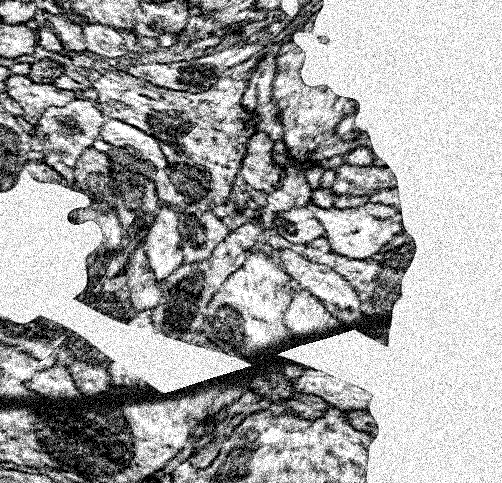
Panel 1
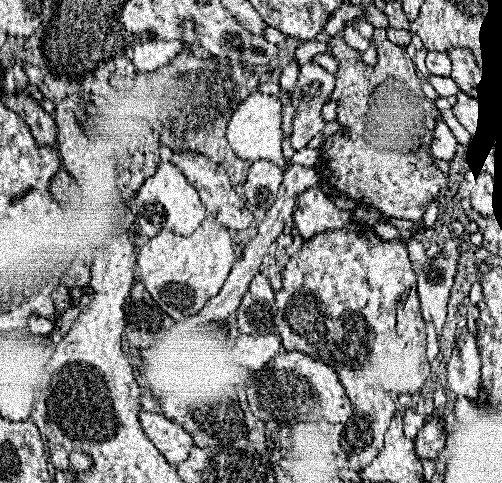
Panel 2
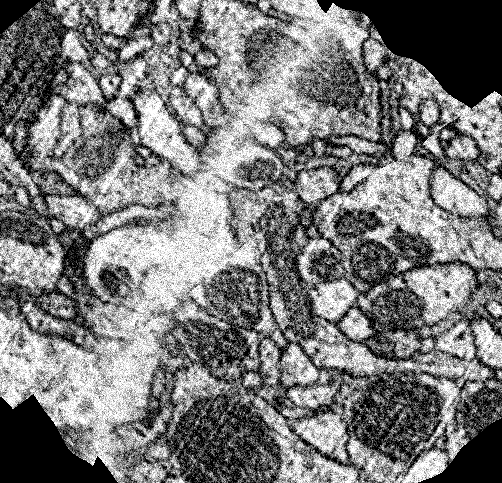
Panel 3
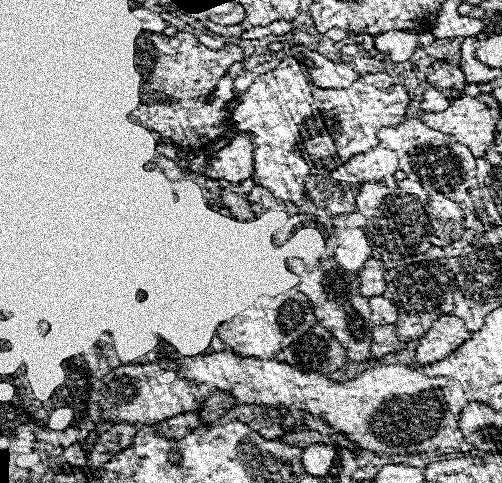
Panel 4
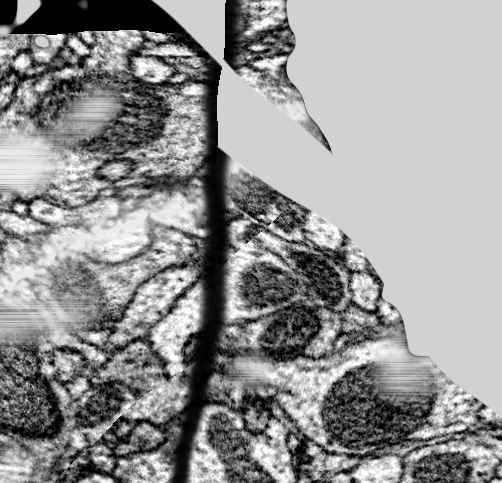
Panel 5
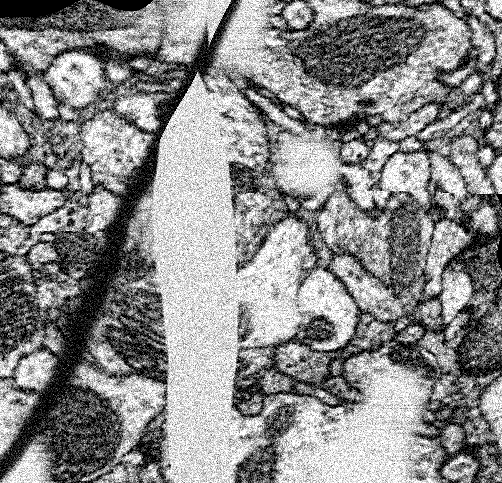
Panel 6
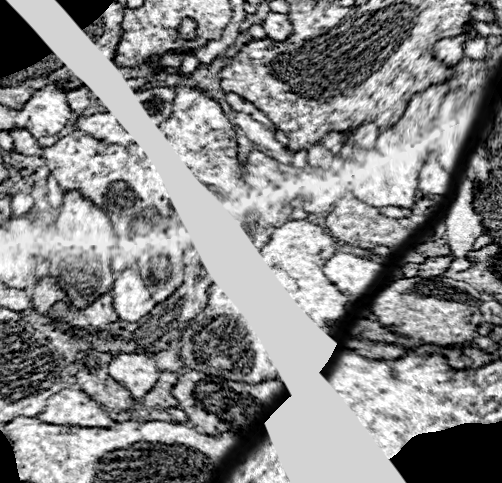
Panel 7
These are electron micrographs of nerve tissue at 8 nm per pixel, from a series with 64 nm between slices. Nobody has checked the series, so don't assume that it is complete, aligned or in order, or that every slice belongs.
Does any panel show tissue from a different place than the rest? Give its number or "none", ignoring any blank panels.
none

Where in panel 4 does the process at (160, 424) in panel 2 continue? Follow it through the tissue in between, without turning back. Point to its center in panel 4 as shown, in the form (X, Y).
(447, 334)

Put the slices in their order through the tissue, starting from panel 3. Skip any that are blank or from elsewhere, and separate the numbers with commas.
3, 7, 6, 5, 1, 2, 4

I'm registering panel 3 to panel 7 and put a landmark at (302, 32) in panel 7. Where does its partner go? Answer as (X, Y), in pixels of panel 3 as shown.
(350, 42)

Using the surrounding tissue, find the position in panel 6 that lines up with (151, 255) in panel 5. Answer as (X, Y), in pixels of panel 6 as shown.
(351, 220)

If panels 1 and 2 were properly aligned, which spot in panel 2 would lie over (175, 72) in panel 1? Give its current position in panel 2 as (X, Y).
(440, 290)

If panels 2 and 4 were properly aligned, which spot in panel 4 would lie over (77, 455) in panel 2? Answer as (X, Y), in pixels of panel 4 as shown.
(467, 427)

